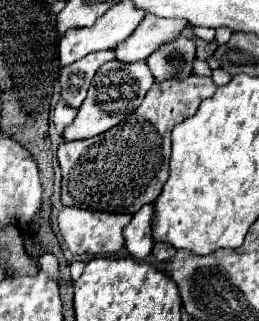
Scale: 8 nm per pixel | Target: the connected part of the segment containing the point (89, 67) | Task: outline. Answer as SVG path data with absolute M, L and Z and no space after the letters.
M112 50L92 52L88 56L84 56L82 60L72 62L70 66L62 68L60 86L62 86L62 100L66 106L70 106L74 110L78 110L82 106L96 70L108 60L114 60Z

